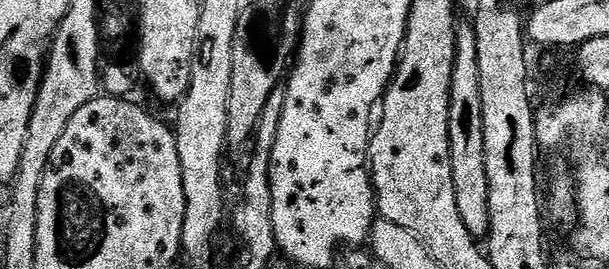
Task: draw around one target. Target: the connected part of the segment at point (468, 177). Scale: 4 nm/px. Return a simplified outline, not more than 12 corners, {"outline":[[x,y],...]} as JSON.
{"outline":[[456,27],[450,172],[458,216],[490,228],[478,40]]}

